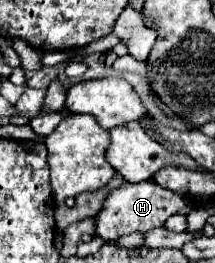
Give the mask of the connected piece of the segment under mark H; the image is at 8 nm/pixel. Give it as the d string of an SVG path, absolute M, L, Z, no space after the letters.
M140 182L140 184L124 184L120 190L108 194L102 212L96 216L96 234L102 240L116 240L120 236L132 232L148 232L152 228L160 228L170 216L174 214L188 214L192 204L188 198L180 198L180 194L172 190L162 190L154 182Z

